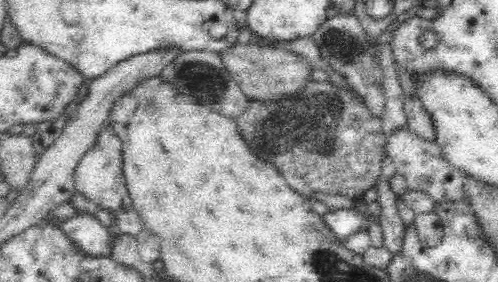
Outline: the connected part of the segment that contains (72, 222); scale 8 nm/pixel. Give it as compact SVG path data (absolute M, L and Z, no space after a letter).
M77 211L62 222L65 233L79 243L86 254L109 257L110 229L89 212Z

